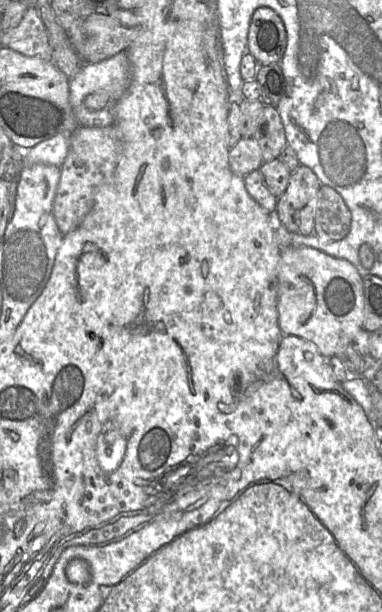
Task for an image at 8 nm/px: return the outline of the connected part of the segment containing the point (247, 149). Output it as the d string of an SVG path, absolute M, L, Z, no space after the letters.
M242 137L229 150L229 167L233 173L242 178L252 171L258 170L262 163L260 147L253 137Z

